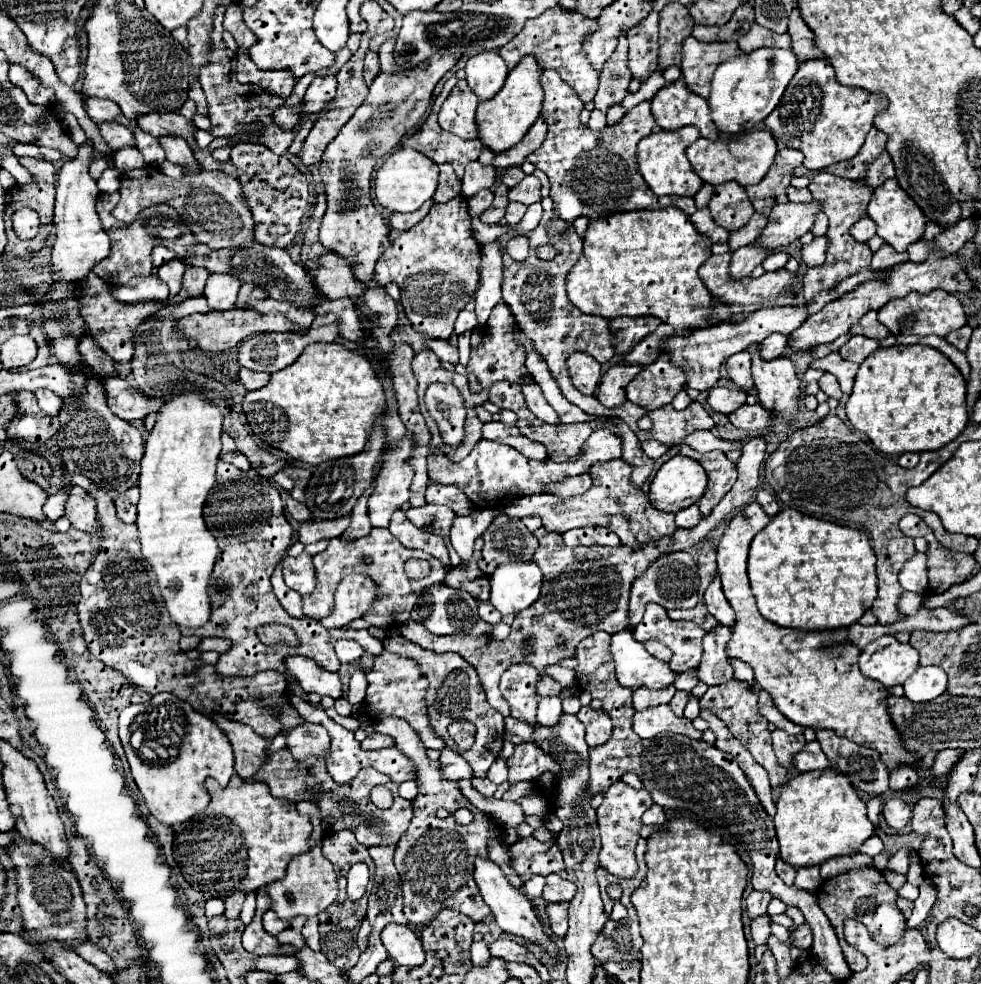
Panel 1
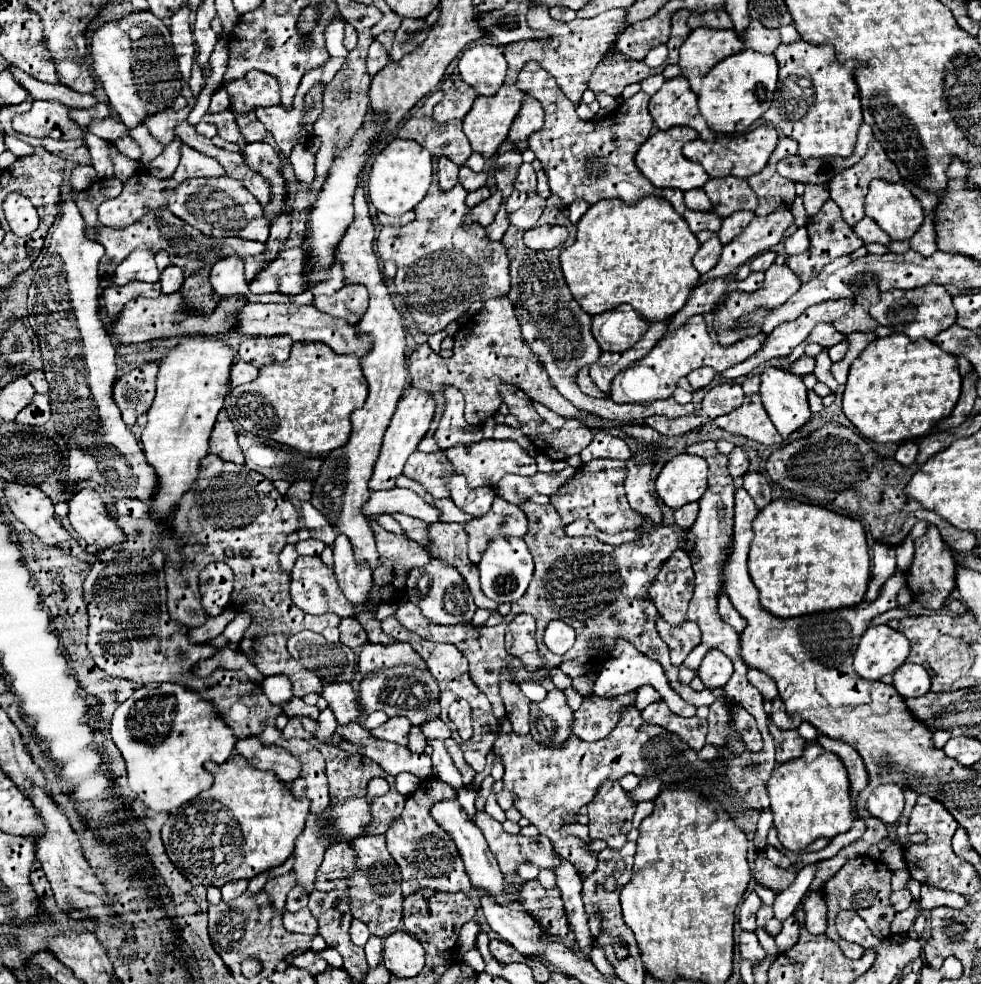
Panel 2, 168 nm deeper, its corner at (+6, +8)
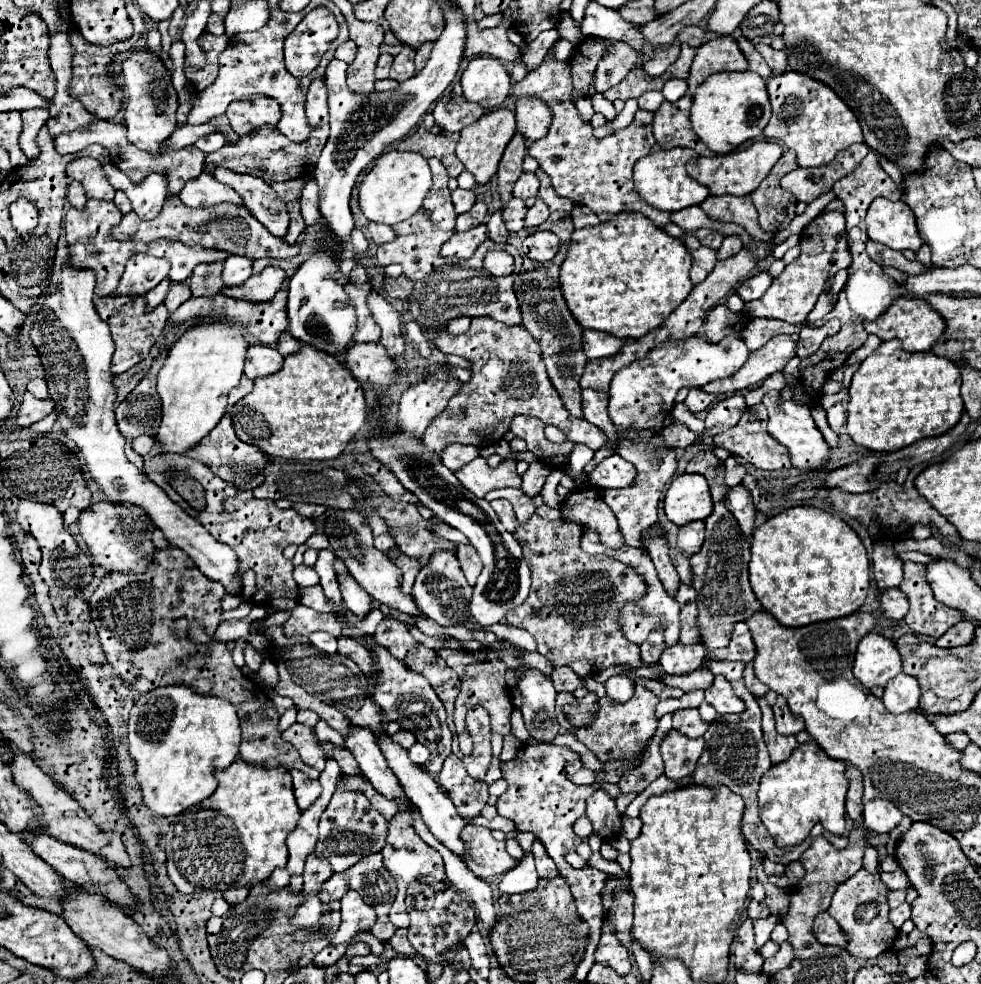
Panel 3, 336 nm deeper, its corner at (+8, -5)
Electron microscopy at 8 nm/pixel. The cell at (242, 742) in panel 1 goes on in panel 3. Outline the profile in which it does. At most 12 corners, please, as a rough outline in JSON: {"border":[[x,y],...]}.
{"border":[[288,769],[298,807],[308,809],[322,793],[318,781]]}

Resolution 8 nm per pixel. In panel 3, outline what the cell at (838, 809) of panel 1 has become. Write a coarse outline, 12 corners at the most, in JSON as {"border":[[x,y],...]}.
{"border":[[814,741],[760,779],[780,849],[846,829],[846,763]]}

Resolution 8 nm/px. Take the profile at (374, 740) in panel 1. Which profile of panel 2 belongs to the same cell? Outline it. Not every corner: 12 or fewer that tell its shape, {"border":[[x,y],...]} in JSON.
{"border":[[402,716],[390,718],[386,724],[374,728],[370,734],[408,744],[410,720]]}

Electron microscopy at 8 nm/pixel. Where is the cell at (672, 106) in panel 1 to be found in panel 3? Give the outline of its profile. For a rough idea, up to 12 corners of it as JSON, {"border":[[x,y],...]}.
{"border":[[692,99],[664,101],[654,117],[662,149],[690,147],[702,157],[714,153],[690,127]]}

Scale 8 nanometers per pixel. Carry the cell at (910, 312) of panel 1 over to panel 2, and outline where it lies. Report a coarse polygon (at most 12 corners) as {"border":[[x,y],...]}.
{"border":[[944,286],[888,290],[870,316],[910,340],[956,322]]}

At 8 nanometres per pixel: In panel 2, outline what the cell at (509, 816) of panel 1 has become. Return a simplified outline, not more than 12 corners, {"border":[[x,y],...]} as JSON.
{"border":[[442,740],[432,746],[432,772],[450,786],[462,786],[452,758]]}

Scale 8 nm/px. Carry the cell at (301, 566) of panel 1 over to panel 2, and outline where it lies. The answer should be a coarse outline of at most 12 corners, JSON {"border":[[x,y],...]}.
{"border":[[320,540],[298,542],[298,554],[316,556],[324,550]]}

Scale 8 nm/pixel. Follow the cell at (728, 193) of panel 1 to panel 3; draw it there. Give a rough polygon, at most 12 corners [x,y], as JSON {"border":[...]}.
{"border":[[710,195],[700,207],[710,219],[742,225],[756,239],[760,231],[750,195]]}

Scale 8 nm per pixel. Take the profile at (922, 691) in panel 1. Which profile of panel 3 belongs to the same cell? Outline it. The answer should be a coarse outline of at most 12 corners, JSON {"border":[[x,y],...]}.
{"border":[[900,673],[884,687],[890,713],[918,709],[916,677]]}

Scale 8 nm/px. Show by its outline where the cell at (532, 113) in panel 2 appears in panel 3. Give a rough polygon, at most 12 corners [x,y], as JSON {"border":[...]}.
{"border":[[540,99],[516,101],[516,131],[534,143],[548,133]]}

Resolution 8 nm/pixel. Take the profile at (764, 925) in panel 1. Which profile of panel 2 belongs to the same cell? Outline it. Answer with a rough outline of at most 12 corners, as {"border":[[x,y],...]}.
{"border":[[754,932],[740,934],[740,958],[758,966],[766,952]]}

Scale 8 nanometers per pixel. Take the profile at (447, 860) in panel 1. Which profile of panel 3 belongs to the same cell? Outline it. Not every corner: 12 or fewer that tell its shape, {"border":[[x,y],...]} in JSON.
{"border":[[412,809],[390,821],[384,867],[398,883],[432,875],[448,883],[440,853],[426,845]]}

